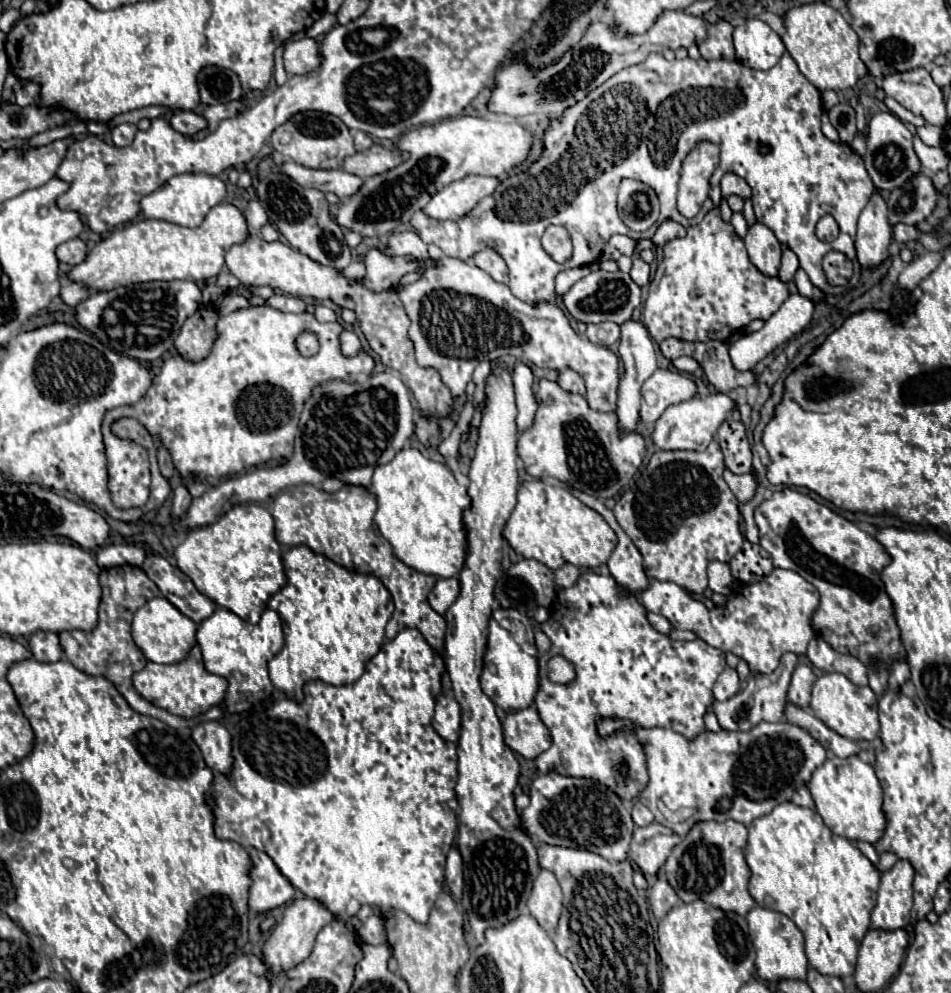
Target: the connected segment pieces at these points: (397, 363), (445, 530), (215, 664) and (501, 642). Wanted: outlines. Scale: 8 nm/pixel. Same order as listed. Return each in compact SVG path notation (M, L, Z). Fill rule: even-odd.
M251 235L243 245L233 245L225 255L225 263L229 271L245 285L269 285L287 295L313 297L321 301L331 299L339 307L353 309L361 323L365 339L369 341L371 349L381 357L381 363L387 369L397 371L401 379L407 383L407 387L415 393L415 401L421 415L429 419L447 419L449 415L453 415L455 397L451 395L447 385L443 385L439 373L435 373L435 369L421 367L415 361L415 347L411 345L411 339L407 335L411 319L407 317L407 311L403 309L403 303L399 301L399 295L393 289L383 293L371 293L363 285L363 279L349 279L341 275L339 269L319 265L317 261L311 261L311 257L299 253L297 249L291 249L281 241L267 243L257 235Z
M403 449L399 451L393 461L375 467L371 485L367 487L369 493L377 499L377 513L375 523L381 535L391 543L393 553L405 565L419 573L435 575L435 577L457 577L465 563L465 527L461 523L463 509L469 507L469 495L463 485L457 483L451 469L443 463L427 459L417 449Z
M217 607L209 619L199 623L195 637L203 651L205 669L209 673L221 675L229 681L229 689L227 689L227 697L225 697L227 711L231 711L231 713L239 711L237 705L239 705L243 693L251 695L243 701L249 701L253 705L263 703L271 697L273 683L267 673L267 663L271 657L275 657L283 649L283 643L285 643L283 641L283 623L281 623L281 617L277 611L265 609L259 623L251 625L251 623L243 621L241 617L237 617L235 613L231 613L229 609Z
M497 609L489 621L489 637L487 637L487 651L483 657L483 671L481 671L481 689L483 693L503 711L517 711L525 709L533 703L539 677L537 677L537 647L533 639L531 621L515 609ZM503 619L519 625L519 631L513 635L509 629L501 625Z

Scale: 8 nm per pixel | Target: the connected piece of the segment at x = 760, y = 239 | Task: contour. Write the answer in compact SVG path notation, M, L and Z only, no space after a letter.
M755 223L749 227L749 233L745 237L745 247L749 251L751 263L767 277L779 275L781 265L781 245L771 229L767 229L761 223Z

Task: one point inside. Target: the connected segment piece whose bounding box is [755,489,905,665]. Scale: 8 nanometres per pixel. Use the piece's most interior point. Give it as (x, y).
(855, 616)

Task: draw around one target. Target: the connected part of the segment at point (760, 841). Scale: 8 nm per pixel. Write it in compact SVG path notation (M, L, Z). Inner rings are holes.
M783 803L783 805L777 805L769 815L763 815L763 817L757 817L751 825L749 825L749 841L747 841L747 847L745 847L745 861L751 869L751 879L749 879L749 893L751 897L755 899L755 903L759 907L765 907L765 909L773 909L773 911L779 911L779 913L785 913L805 935L805 953L807 953L807 959L811 963L811 967L815 967L819 973L823 975L835 975L835 977L847 977L855 971L855 961L857 961L857 949L859 949L859 943L863 941L867 929L869 929L869 909L875 907L875 897L877 897L877 891L879 891L879 879L881 879L881 873L873 867L873 863L851 843L847 841L845 837L839 837L835 833L831 833L831 829L825 827L823 819L819 817L819 813L815 809L805 809L805 807L799 807L795 803Z

